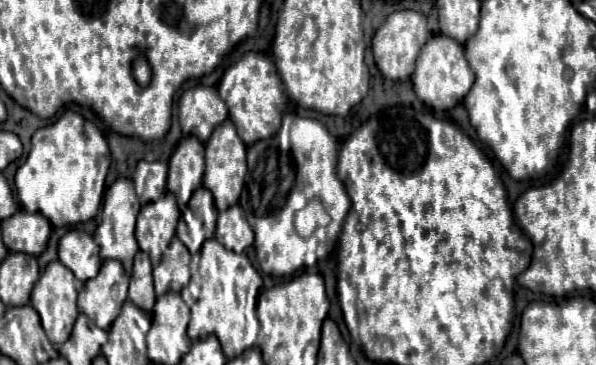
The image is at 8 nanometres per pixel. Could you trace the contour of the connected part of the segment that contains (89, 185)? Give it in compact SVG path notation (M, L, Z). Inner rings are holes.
M64 111L54 123L38 129L32 135L32 147L26 161L16 171L16 193L22 207L30 213L42 213L50 219L52 225L64 227L72 223L84 223L96 217L102 195L104 195L104 181L110 167L110 151L104 134L91 122L86 121L76 111Z

